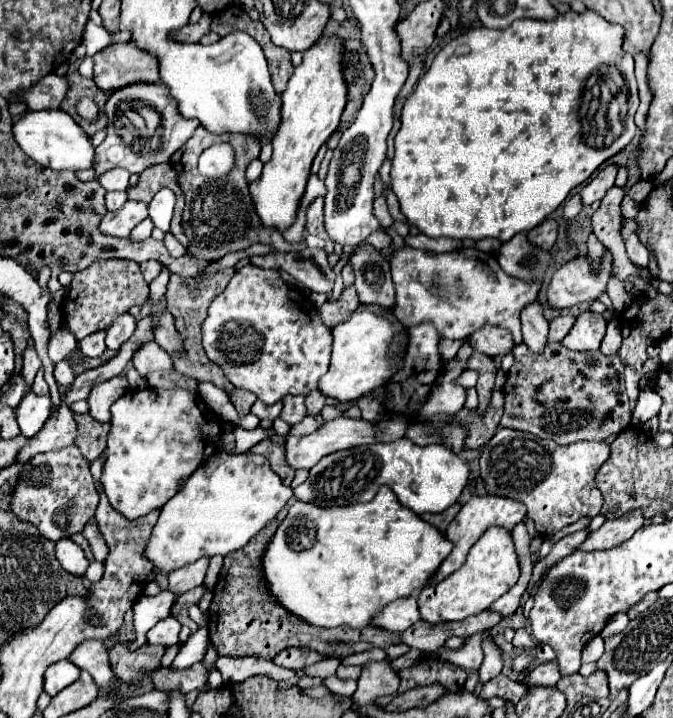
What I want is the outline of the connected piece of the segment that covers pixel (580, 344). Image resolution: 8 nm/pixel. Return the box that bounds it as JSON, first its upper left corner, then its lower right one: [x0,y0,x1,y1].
[562,311,606,351]

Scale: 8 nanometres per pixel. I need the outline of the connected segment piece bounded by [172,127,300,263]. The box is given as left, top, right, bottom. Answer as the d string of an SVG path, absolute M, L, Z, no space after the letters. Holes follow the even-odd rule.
M198 127L196 133L174 155L172 163L180 175L178 177L180 189L186 199L186 207L184 207L184 215L182 215L182 229L190 241L188 255L194 255L196 259L212 263L212 261L222 259L228 253L244 251L254 243L266 243L274 251L282 251L282 253L296 251L300 247L300 245L286 243L284 237L278 235L278 231L266 231L266 227L262 227L262 223L254 211L254 203L248 193L248 181L244 177L244 169L246 169L246 163L250 163L258 155L260 155L260 139L258 137L244 135L244 133L220 133L218 135L204 127ZM218 141L232 141L234 151L236 151L236 167L230 175L224 177L224 181L206 181L206 177L202 177L198 173L198 157L206 147L210 147L212 143L218 143Z

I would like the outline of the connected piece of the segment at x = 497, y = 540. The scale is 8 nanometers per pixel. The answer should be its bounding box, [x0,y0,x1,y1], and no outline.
[418,527,520,623]

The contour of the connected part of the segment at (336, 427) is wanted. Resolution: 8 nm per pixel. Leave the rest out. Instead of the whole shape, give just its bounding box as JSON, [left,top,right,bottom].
[286,417,376,469]

